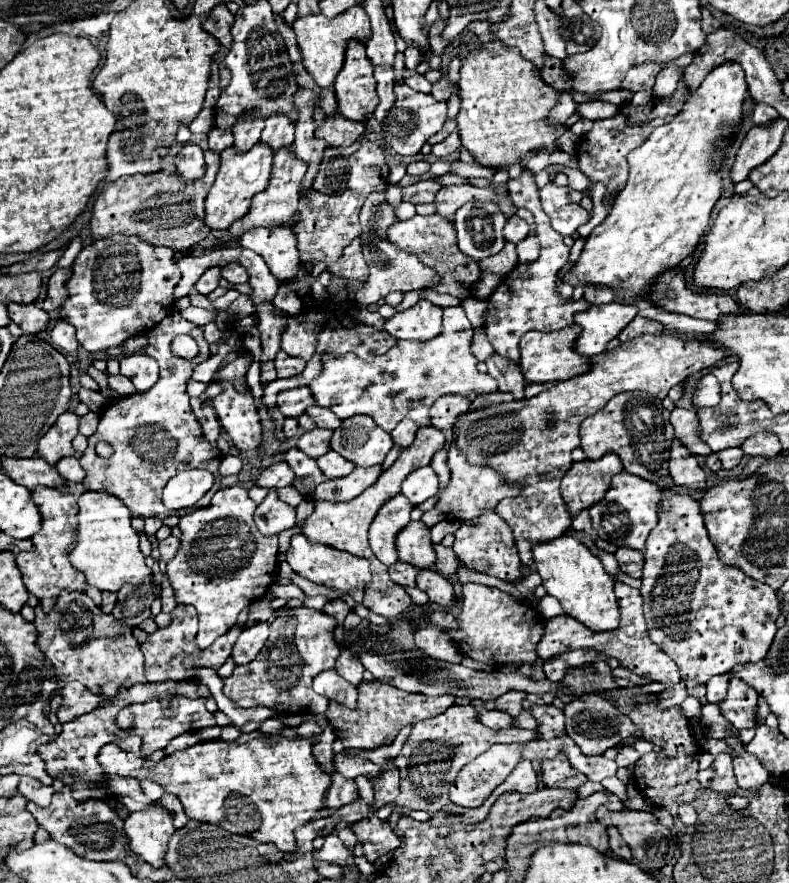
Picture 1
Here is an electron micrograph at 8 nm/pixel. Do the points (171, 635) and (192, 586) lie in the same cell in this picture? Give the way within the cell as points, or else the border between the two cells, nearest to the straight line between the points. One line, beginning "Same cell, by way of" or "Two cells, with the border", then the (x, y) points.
Two cells, with the border (178, 605), (190, 605), (195, 608), (199, 618), (199, 632), (196, 636), (196, 644), (199, 646), (199, 649), (207, 649), (210, 646)

